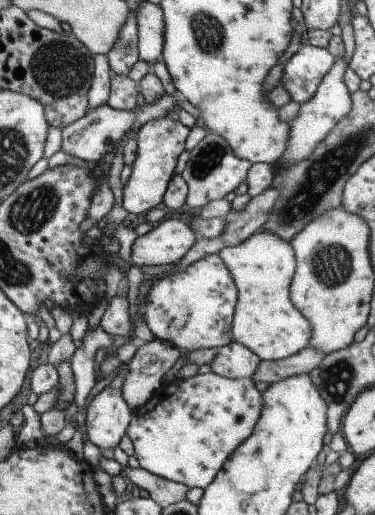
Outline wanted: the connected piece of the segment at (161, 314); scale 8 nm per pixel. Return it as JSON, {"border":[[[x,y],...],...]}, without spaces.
{"border":[[[209,255],[194,262],[185,270],[162,279],[157,278],[145,300],[144,320],[155,337],[170,342],[180,351],[220,349],[232,341],[227,332],[232,329],[237,301],[238,290],[225,263],[220,255]]]}

